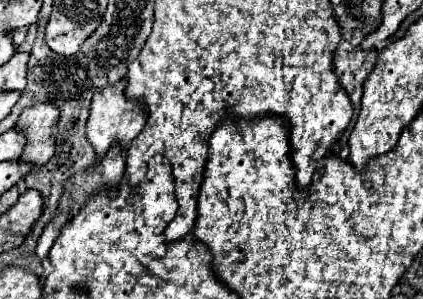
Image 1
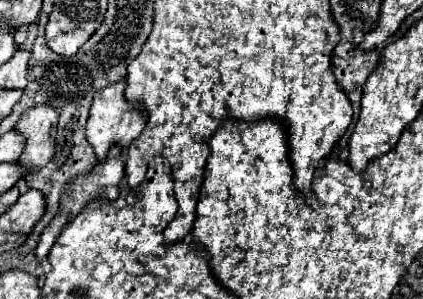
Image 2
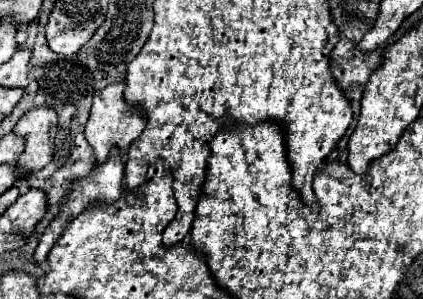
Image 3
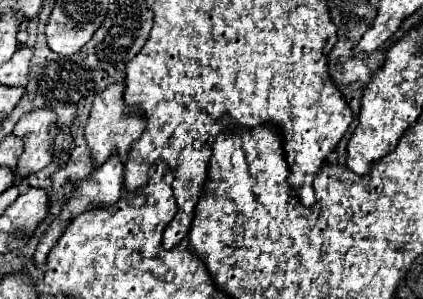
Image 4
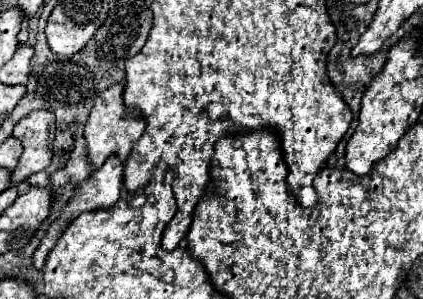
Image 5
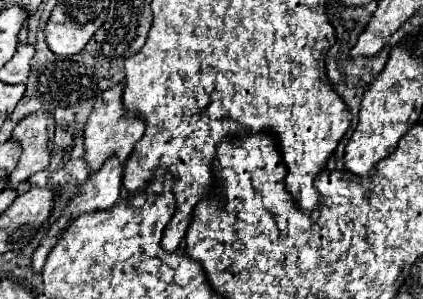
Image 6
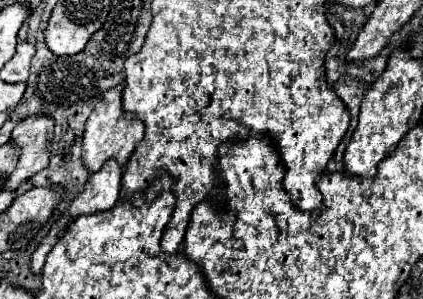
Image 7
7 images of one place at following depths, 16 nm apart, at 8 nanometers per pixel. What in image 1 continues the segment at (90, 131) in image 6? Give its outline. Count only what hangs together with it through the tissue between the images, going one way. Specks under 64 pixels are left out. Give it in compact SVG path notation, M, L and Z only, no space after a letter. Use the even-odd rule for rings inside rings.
M124 80L108 84L100 92L96 92L96 96L92 100L90 118L88 118L88 124L86 124L86 138L92 144L98 160L102 160L106 156L106 152L110 150L110 146L114 142L120 142L122 146L128 146L128 142L132 142L142 132L142 128L146 124L144 108L138 102L130 102L124 96L124 88L126 88Z

